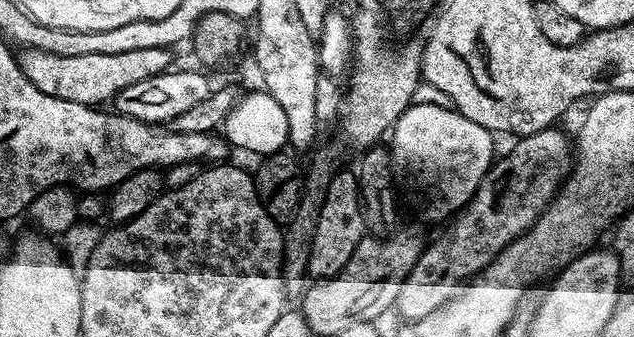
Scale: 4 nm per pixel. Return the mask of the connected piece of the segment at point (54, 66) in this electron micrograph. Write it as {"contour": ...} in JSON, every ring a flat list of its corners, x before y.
{"contour":[[149,47,124,53,89,53,72,57,56,57,53,54,27,49,19,53,17,60,19,69,37,87,37,91,45,91,45,95,53,95,53,99,65,99,69,103,81,103,92,107,103,107,114,102,114,99,127,87,137,83,145,83,157,75,168,72,172,68,170,48]]}

